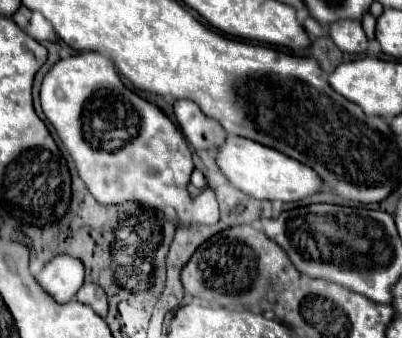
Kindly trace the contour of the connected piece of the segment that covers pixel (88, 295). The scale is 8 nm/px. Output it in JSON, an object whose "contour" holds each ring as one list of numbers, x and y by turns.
{"contour":[[85,282,81,286,81,290,77,292,77,300,83,304,89,304,101,318,105,318,107,314,107,298,105,298,105,290,93,282]]}

